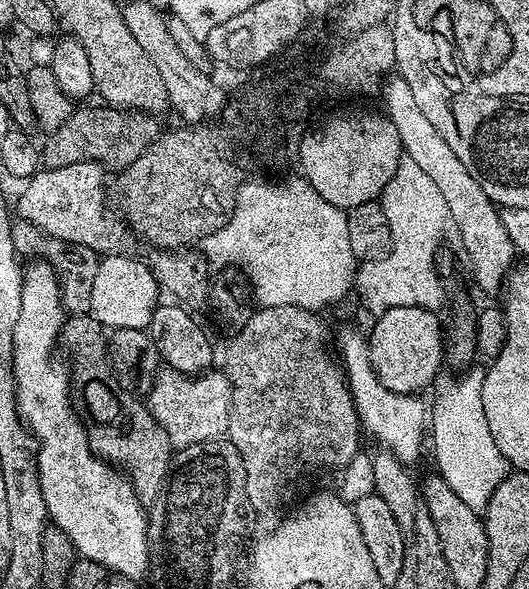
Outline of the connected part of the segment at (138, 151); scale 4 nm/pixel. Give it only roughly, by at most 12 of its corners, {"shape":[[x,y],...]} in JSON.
{"shape":[[77,107],[44,168],[123,170],[162,134],[155,115]]}

